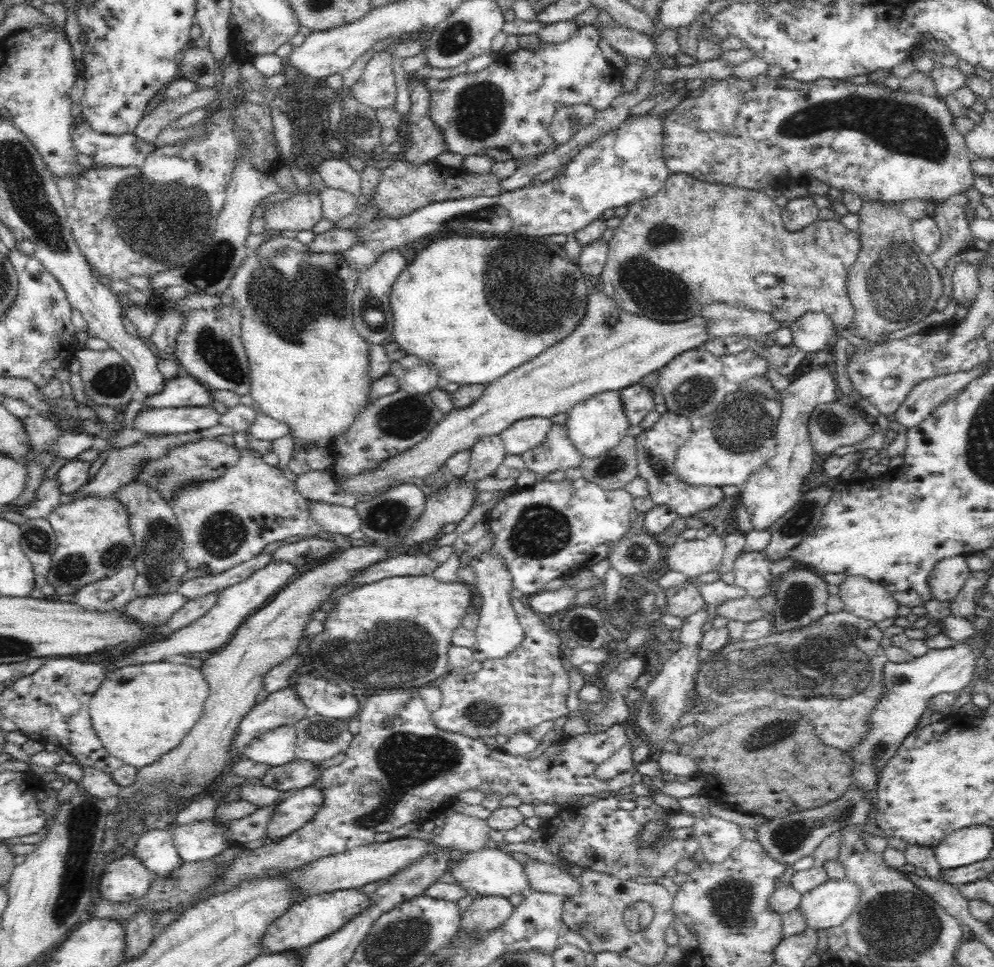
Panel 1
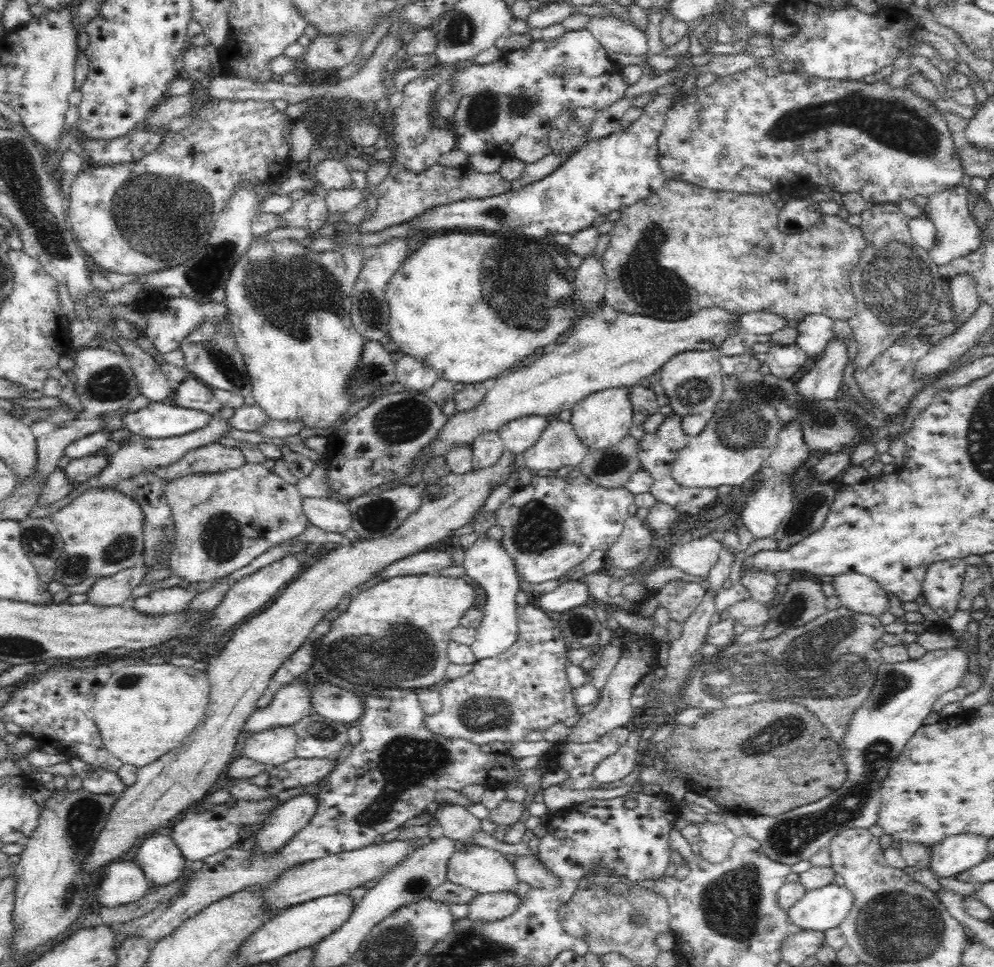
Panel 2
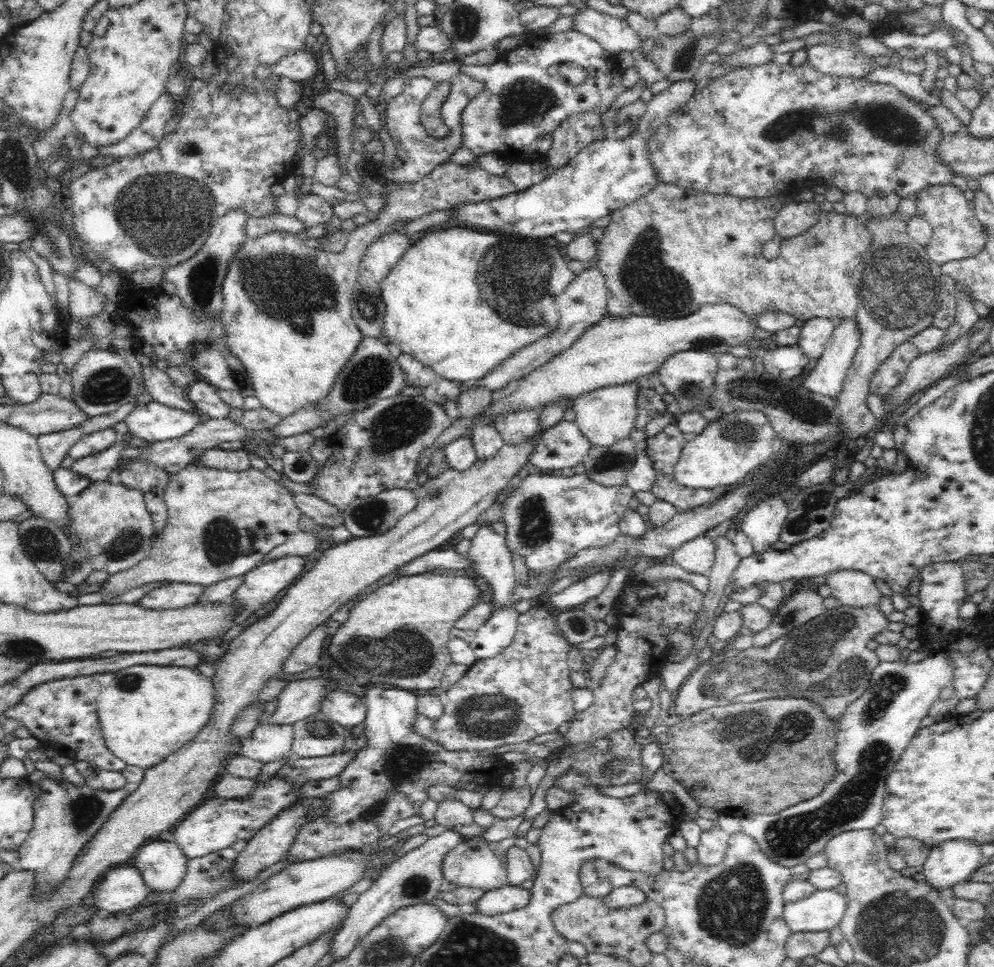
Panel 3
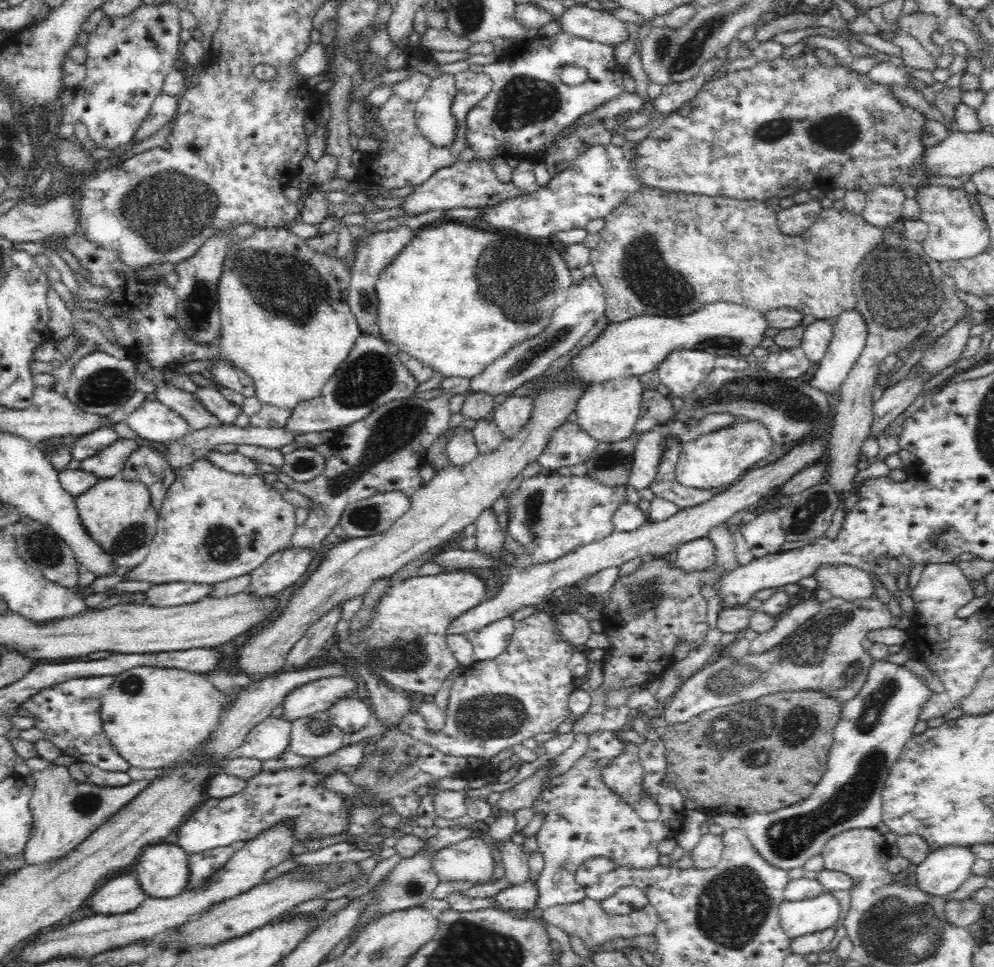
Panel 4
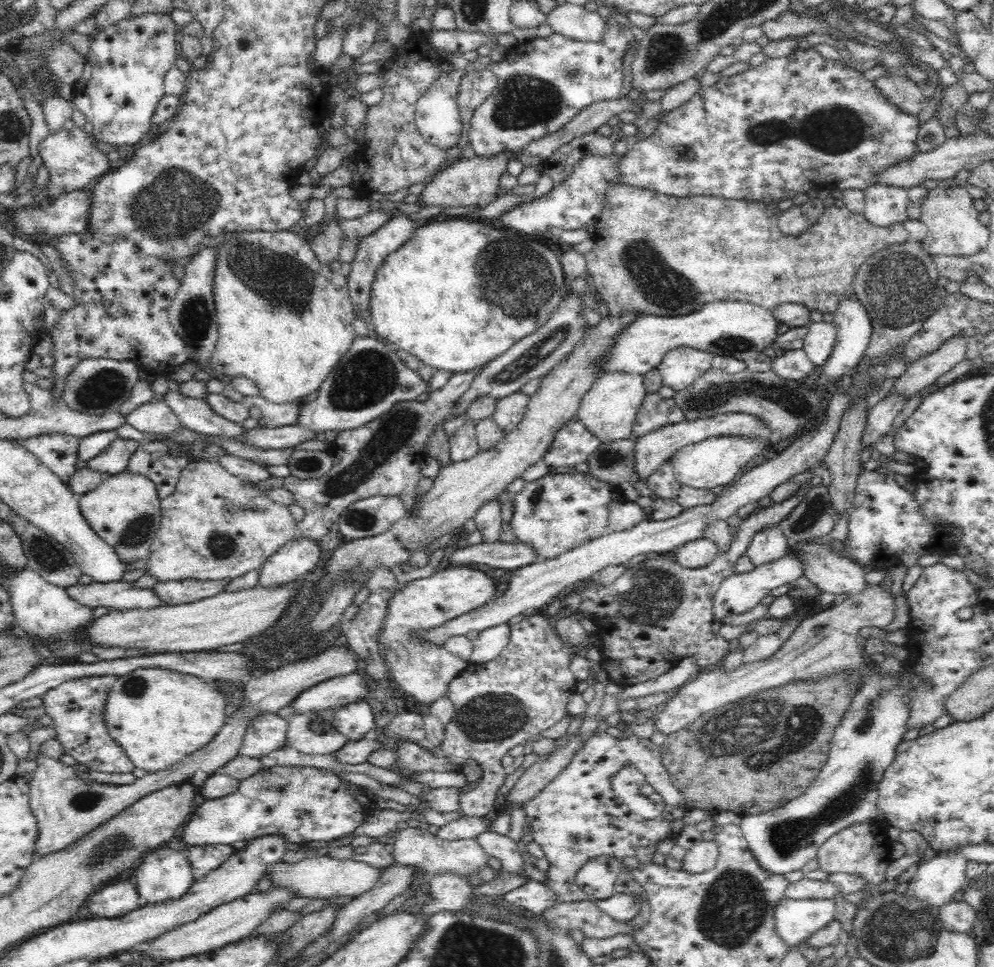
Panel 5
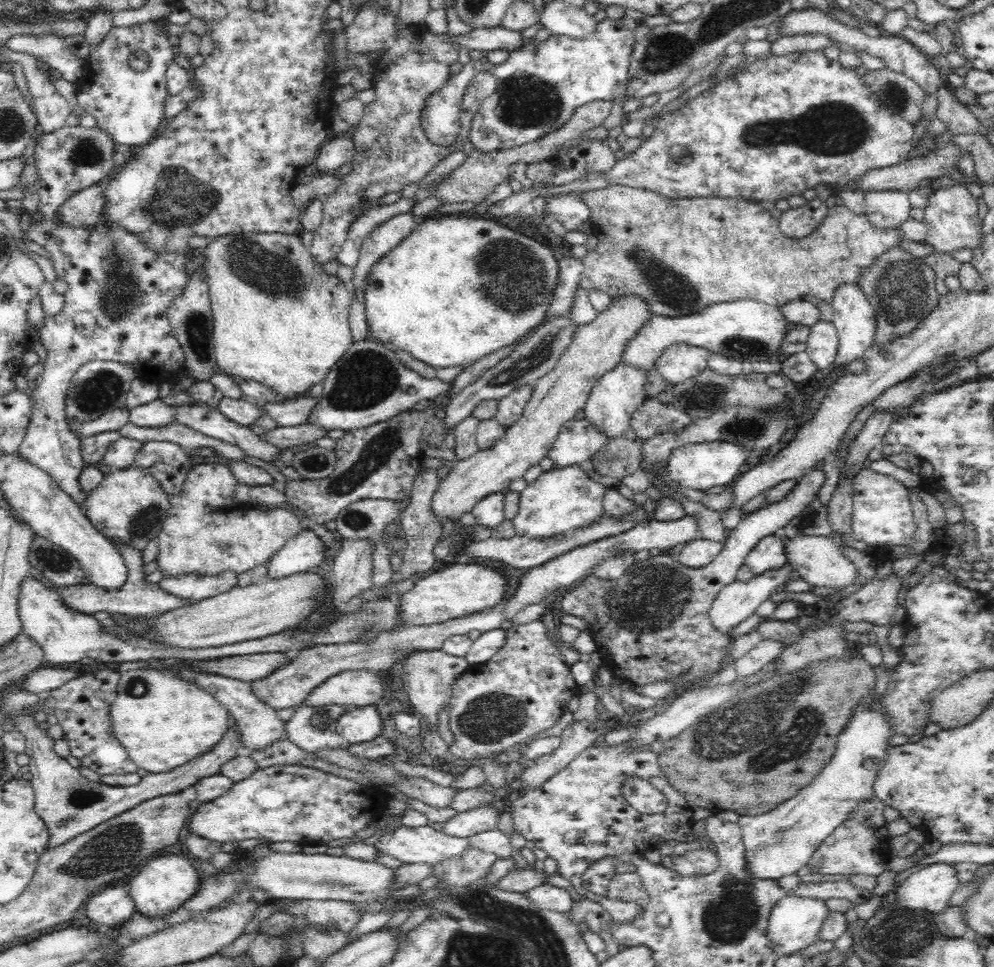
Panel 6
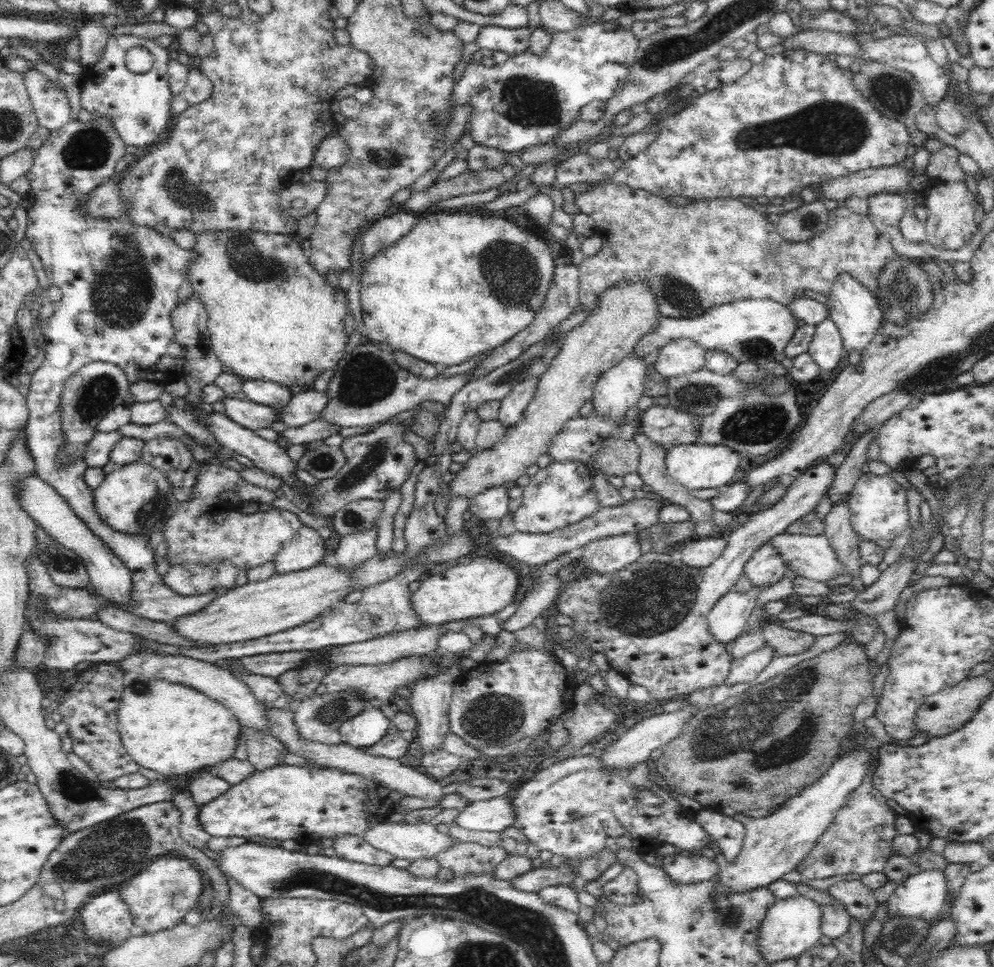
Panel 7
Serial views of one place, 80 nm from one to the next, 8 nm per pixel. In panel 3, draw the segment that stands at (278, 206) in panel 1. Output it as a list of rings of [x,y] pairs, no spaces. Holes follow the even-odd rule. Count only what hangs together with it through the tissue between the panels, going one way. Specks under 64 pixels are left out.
[[[305,190],[301,192],[298,201],[295,217],[302,222],[304,227],[327,224],[332,218],[333,204],[324,199],[322,194],[314,195]]]

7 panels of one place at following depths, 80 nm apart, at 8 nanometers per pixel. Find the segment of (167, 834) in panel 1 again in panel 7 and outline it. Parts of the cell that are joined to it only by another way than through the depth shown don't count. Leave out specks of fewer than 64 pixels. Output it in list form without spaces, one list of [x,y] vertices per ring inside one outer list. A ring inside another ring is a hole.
[[[157,858],[146,868],[140,869],[125,882],[120,884],[122,890],[122,900],[130,907],[130,914],[133,918],[133,923],[140,926],[146,934],[158,932],[158,930],[166,930],[172,928],[176,924],[183,921],[182,917],[190,909],[194,909],[198,903],[198,896],[202,892],[202,874],[198,868],[192,866],[193,862],[185,858]]]

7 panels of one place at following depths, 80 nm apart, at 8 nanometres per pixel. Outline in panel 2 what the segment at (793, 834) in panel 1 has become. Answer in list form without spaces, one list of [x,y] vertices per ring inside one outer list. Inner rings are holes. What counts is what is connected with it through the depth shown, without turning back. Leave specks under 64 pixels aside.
[[[958,647],[928,651],[922,657],[909,658],[906,662],[883,662],[878,667],[870,696],[852,715],[839,745],[840,756],[847,766],[847,777],[840,788],[818,802],[793,808],[780,816],[740,817],[746,832],[759,842],[766,856],[792,867],[800,860],[809,860],[840,832],[876,825],[880,782],[887,777],[890,764],[902,752],[910,736],[923,725],[932,704],[944,692],[961,686],[961,680],[968,672],[968,662],[968,652]]]

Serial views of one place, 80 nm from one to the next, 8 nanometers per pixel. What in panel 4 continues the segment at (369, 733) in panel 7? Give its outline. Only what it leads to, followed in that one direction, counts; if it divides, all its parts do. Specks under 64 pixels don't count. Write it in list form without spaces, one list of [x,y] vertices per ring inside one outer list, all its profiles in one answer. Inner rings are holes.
[[[354,697],[340,698],[327,710],[331,723],[345,734],[360,730],[371,718],[371,708]]]

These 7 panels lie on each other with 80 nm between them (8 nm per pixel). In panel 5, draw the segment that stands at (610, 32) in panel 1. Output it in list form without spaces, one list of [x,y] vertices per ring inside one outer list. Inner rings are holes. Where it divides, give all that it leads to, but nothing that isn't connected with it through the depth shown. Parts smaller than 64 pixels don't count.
[[[567,3],[558,5],[547,14],[545,23],[552,27],[554,33],[566,38],[598,42],[607,31],[607,22],[597,11],[590,12],[584,6]]]

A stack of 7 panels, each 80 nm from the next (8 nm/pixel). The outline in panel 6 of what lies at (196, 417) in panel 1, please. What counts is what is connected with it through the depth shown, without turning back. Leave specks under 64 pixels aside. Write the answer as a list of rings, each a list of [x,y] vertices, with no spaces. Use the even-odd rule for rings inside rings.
[[[159,398],[129,411],[129,423],[142,428],[162,428],[174,421],[174,407]]]

